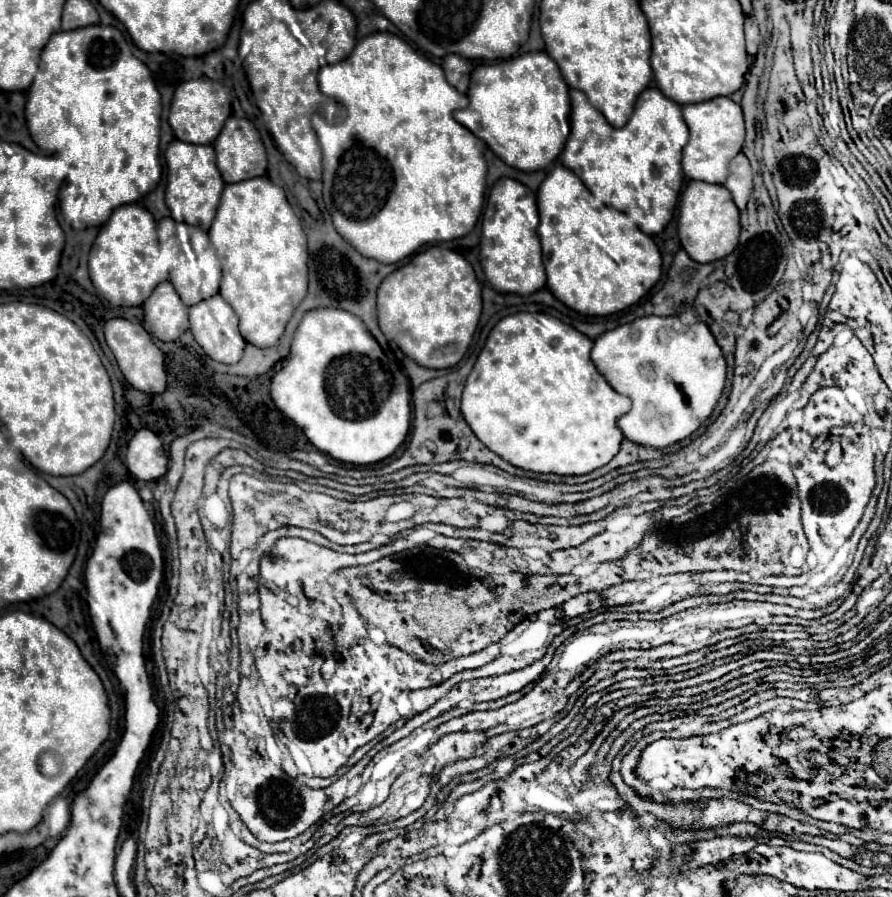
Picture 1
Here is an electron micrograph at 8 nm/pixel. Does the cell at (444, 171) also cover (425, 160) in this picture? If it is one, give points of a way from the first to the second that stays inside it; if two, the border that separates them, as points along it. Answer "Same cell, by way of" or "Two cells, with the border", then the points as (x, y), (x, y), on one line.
Same cell, by way of (435, 167)

